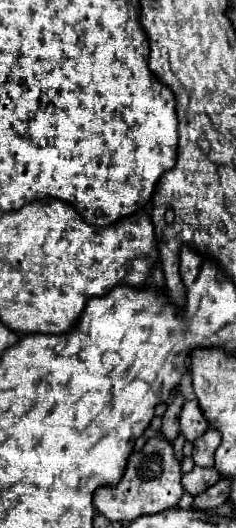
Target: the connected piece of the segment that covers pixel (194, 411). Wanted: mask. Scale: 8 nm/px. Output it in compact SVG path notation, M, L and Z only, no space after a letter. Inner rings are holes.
M196 399L186 401L180 413L180 431L188 441L194 441L196 437L200 437L204 431L208 429L208 421L202 415L202 409L198 405Z

